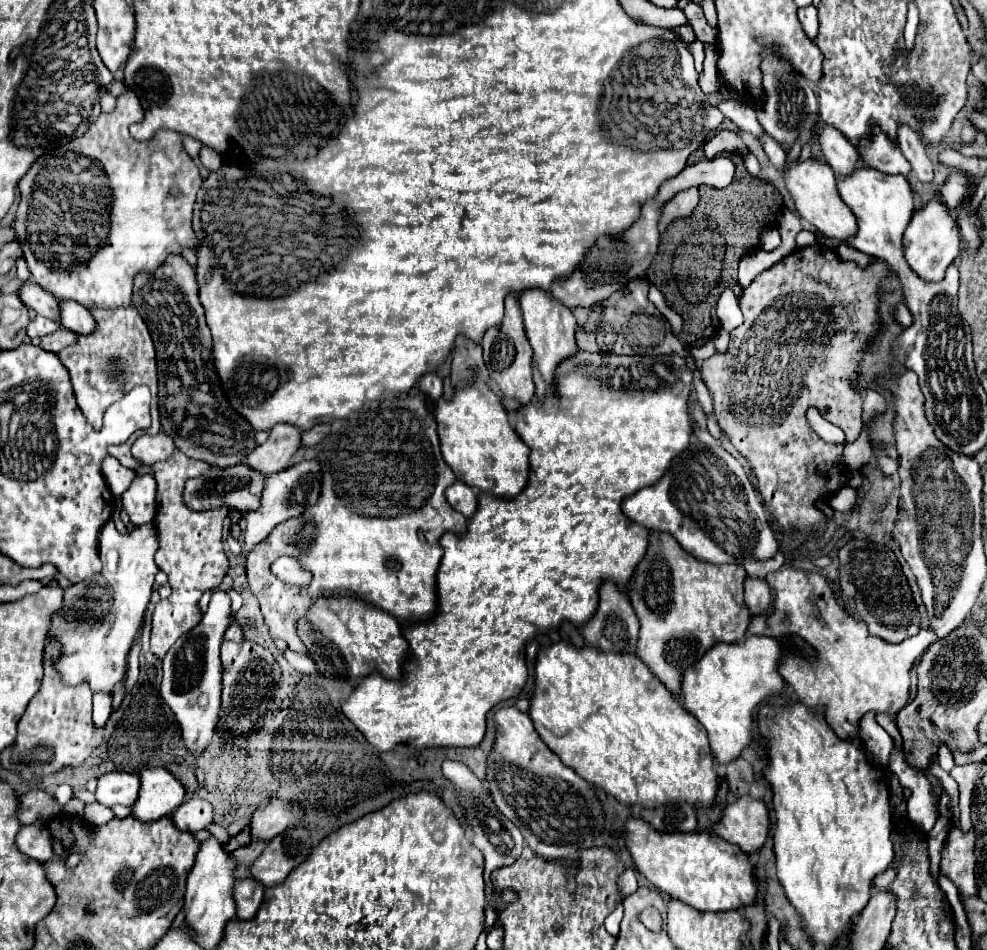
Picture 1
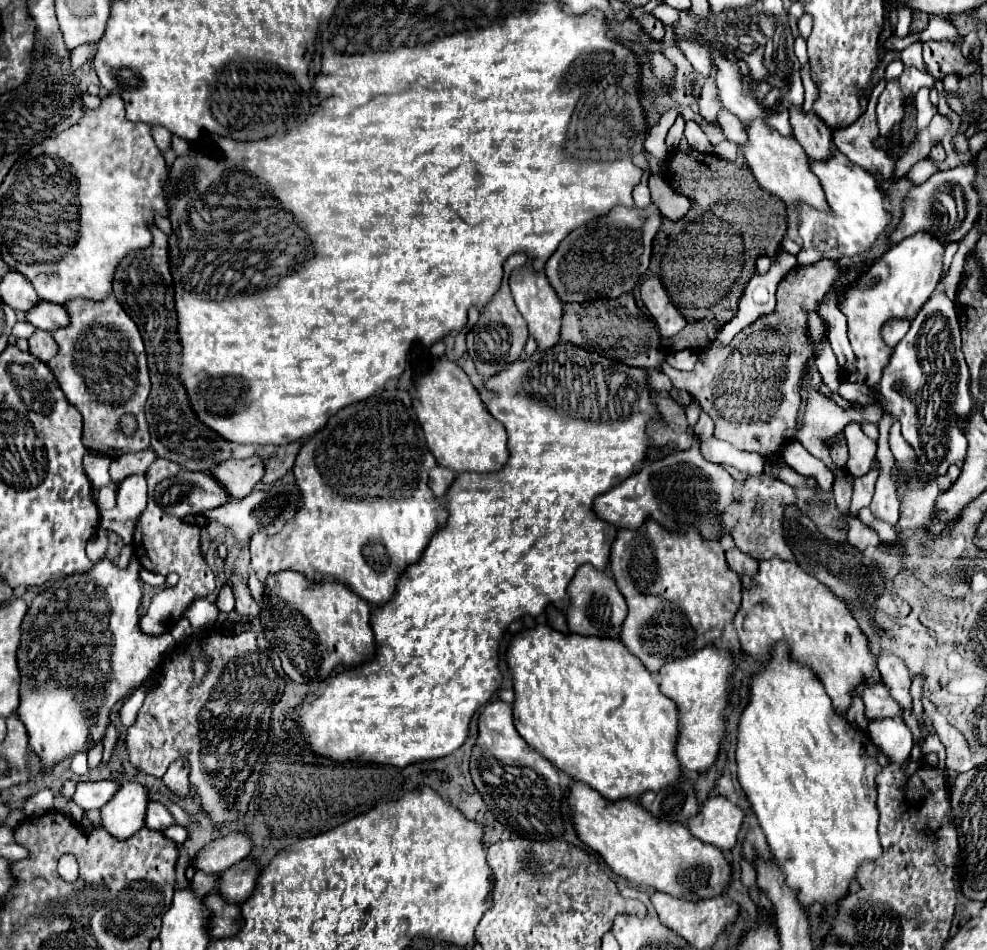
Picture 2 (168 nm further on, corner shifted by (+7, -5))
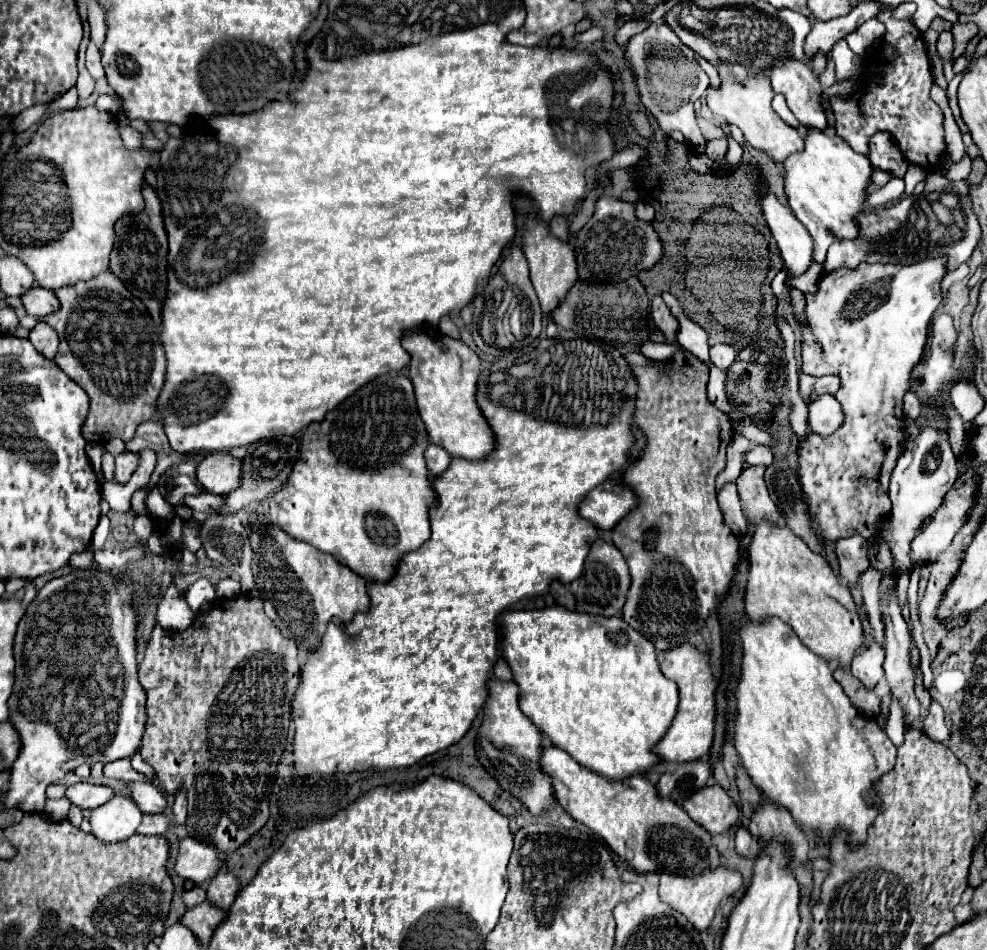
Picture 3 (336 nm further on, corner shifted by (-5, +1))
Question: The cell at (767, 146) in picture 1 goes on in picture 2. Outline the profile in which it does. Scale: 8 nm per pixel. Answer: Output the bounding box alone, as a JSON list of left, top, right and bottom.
[718,108,748,146]

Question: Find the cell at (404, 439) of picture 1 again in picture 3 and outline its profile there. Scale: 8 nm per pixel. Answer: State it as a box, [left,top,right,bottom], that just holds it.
[270,372,436,580]

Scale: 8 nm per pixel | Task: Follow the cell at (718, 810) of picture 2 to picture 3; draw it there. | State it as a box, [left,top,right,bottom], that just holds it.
[682,782,740,834]

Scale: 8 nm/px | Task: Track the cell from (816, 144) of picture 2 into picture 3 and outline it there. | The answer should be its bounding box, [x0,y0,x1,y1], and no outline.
[770,58,828,130]

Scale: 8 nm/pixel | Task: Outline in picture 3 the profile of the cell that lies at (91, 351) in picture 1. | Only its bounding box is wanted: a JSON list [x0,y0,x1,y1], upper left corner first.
[42,272,166,444]

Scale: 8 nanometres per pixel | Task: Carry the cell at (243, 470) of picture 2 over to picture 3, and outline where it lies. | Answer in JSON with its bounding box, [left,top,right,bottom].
[198,452,242,494]

